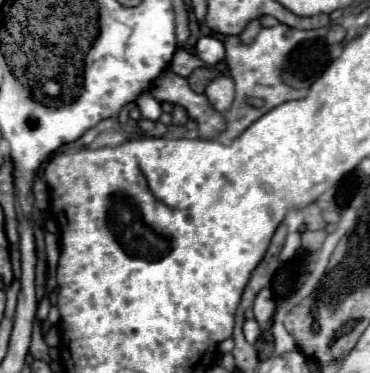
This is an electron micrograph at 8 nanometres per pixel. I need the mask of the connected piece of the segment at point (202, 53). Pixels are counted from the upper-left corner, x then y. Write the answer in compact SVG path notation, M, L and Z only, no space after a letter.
M201 36L197 46L195 46L195 52L209 66L213 66L213 64L217 64L217 62L221 62L225 58L223 42L217 40L215 36Z

